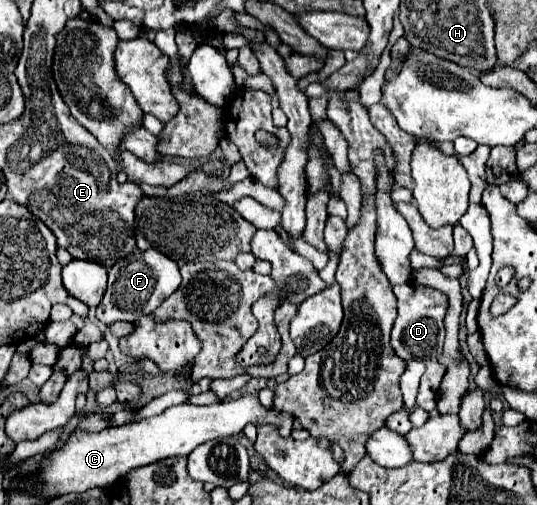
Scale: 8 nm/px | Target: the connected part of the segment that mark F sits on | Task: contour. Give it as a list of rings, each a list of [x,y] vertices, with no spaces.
[[[145,250],[135,252],[131,258],[123,258],[123,262],[115,262],[115,266],[109,270],[109,286],[101,300],[101,306],[97,308],[97,318],[105,324],[127,320],[135,322],[141,314],[155,312],[165,298],[169,298],[181,284],[181,274],[177,268],[177,262],[167,258],[165,254],[159,254],[157,250]]]

